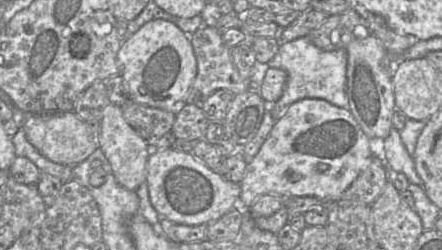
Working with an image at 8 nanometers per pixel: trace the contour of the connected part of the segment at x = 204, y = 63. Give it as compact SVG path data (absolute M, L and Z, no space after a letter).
M203 25L189 39L197 61L197 75L186 97L186 104L200 106L217 90L227 90L234 95L248 91L249 78L240 76L232 62L230 48L224 43L218 29Z

